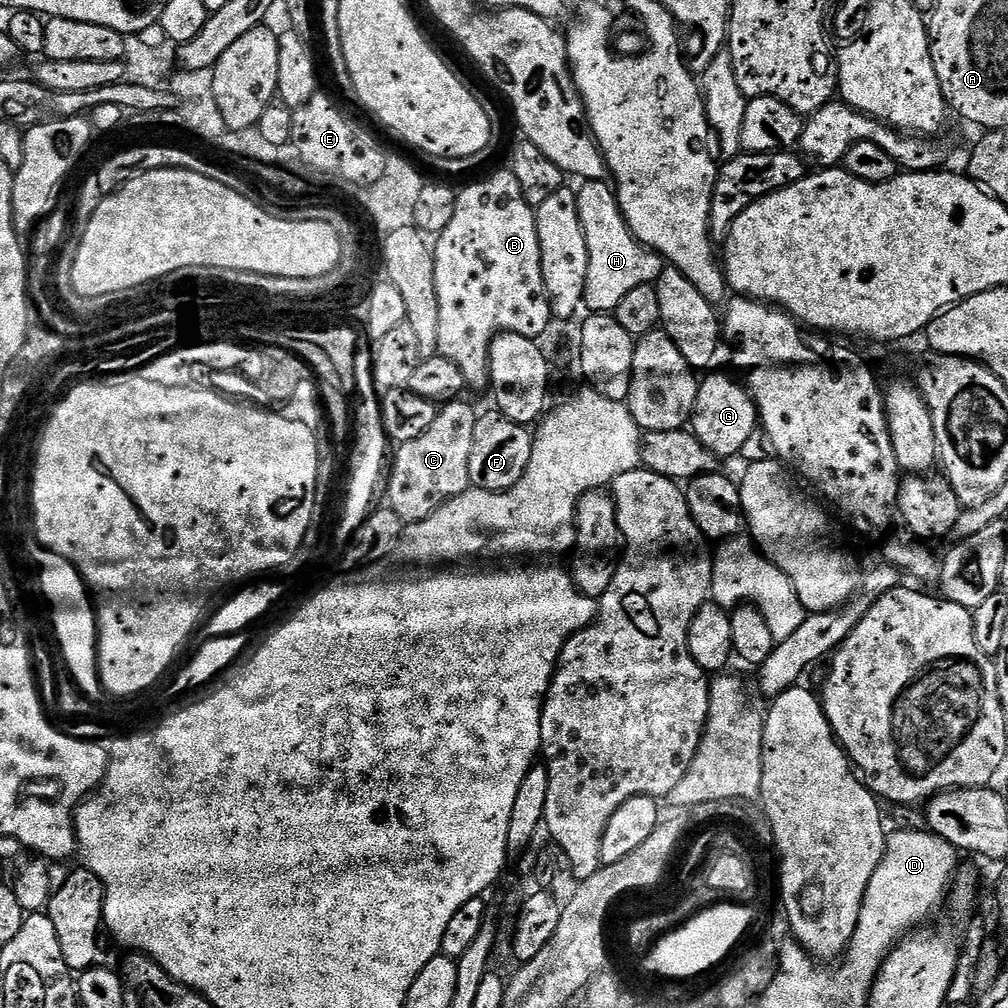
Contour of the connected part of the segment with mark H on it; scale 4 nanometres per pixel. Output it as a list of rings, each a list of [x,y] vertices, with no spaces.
[[[584,180],[580,186],[575,189],[578,222],[582,222],[582,234],[586,234],[586,254],[590,254],[583,307],[592,314],[612,314],[629,290],[643,284],[655,285],[656,279],[665,270],[666,261],[634,238],[611,183]]]

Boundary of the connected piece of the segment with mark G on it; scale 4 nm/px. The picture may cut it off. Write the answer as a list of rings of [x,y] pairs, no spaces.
[[[708,376],[699,381],[696,389],[696,408],[692,411],[690,431],[716,457],[736,456],[758,432],[758,413],[752,393],[743,383],[728,376]]]

